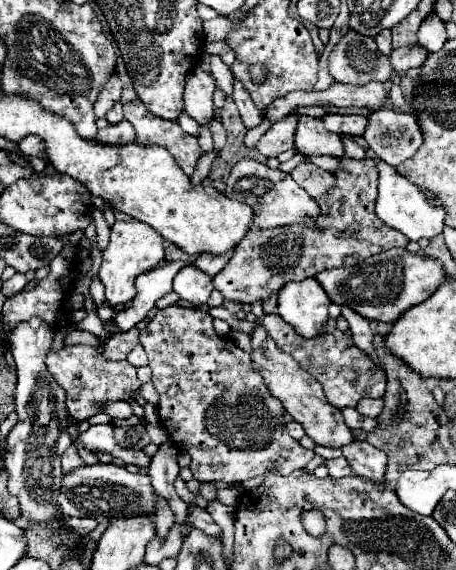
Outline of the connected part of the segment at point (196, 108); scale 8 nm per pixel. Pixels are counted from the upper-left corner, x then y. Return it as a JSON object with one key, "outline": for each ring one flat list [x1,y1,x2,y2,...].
{"outline":[[201,67,193,69,193,73,187,77,183,105,185,111,203,125,207,125,207,121,213,119,213,91,215,81,211,73,205,73]]}

